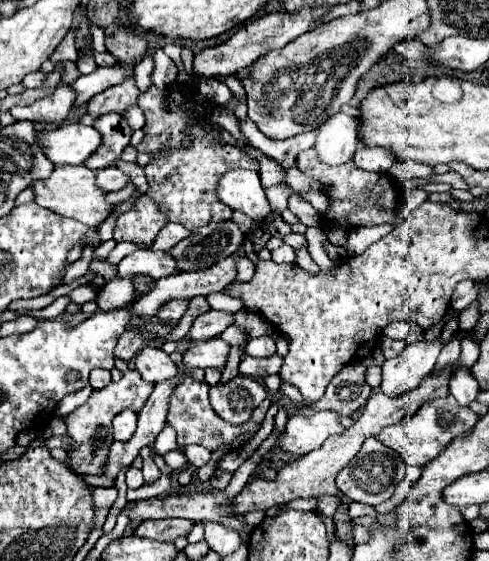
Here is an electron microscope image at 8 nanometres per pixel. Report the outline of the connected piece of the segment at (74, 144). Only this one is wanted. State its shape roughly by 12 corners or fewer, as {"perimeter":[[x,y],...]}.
{"perimeter":[[93,126],[37,132],[53,164],[83,164],[99,148]]}

